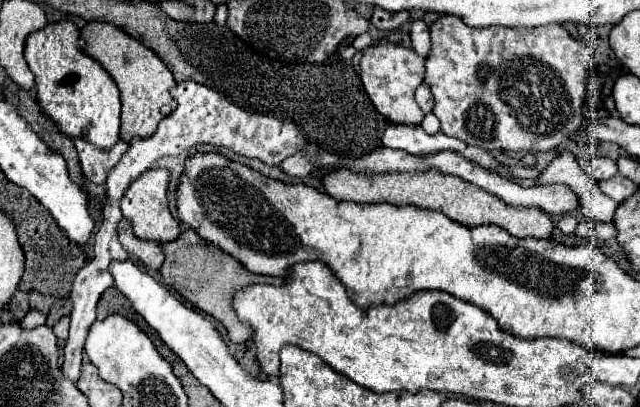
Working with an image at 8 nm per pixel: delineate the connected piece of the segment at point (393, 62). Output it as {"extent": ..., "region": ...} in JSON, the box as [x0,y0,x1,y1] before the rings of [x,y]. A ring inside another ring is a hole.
{"extent":[361,44,425,126],"region":[[[377,44],[365,48],[361,58],[361,82],[375,110],[383,114],[389,122],[415,124],[415,126],[421,124],[425,112],[415,102],[415,90],[423,82],[425,74],[423,62],[425,62],[423,56],[419,56],[415,50],[395,44]]]}

